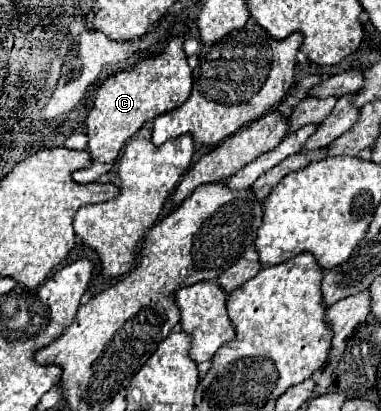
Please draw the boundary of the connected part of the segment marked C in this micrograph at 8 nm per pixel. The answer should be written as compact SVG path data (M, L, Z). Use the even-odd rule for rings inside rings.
M181 36L171 38L169 44L159 54L135 64L133 68L117 72L115 76L105 80L103 86L97 90L95 104L87 116L89 154L93 158L93 164L85 170L73 172L73 180L81 184L97 182L99 176L107 174L113 168L125 142L145 122L181 106L189 98L191 88L193 88L193 74L191 74L191 66L187 64Z

